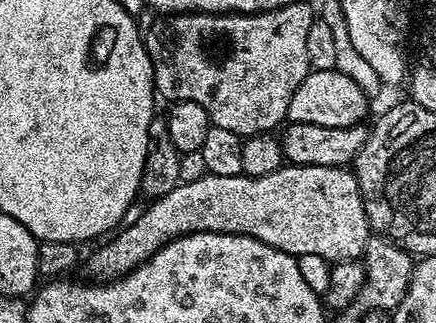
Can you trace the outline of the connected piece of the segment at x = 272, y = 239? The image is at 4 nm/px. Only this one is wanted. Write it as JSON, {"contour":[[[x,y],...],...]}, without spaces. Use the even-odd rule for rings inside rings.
{"contour":[[[286,163],[270,175],[257,177],[231,177],[207,172],[193,181],[181,181],[174,187],[174,191],[155,198],[149,205],[152,206],[137,221],[129,220],[115,236],[108,239],[113,241],[105,240],[100,243],[105,245],[95,246],[97,249],[88,257],[88,273],[92,276],[89,278],[107,283],[116,280],[117,277],[125,277],[151,259],[163,245],[169,245],[174,238],[185,237],[191,233],[237,233],[243,237],[258,239],[297,258],[321,257],[322,260],[328,261],[327,263],[363,258],[364,248],[370,236],[368,215],[360,194],[358,179],[355,172],[348,167],[335,169]]]}

